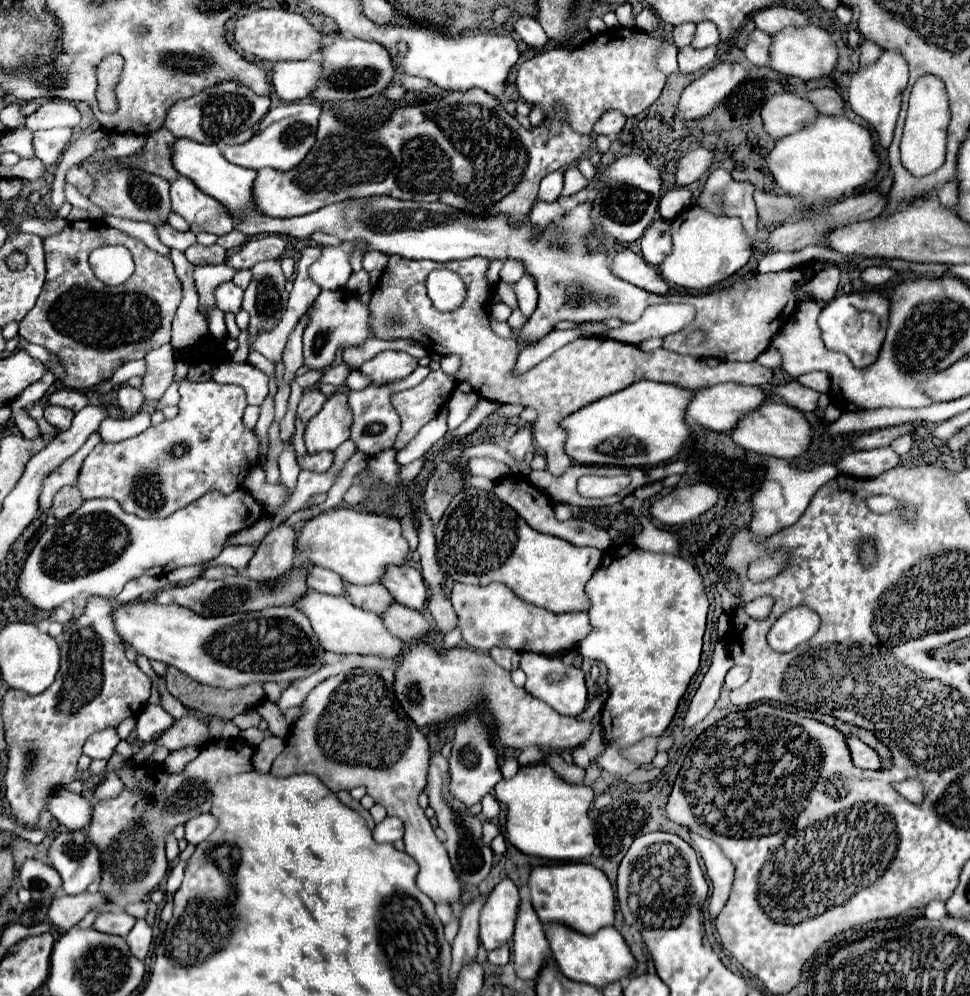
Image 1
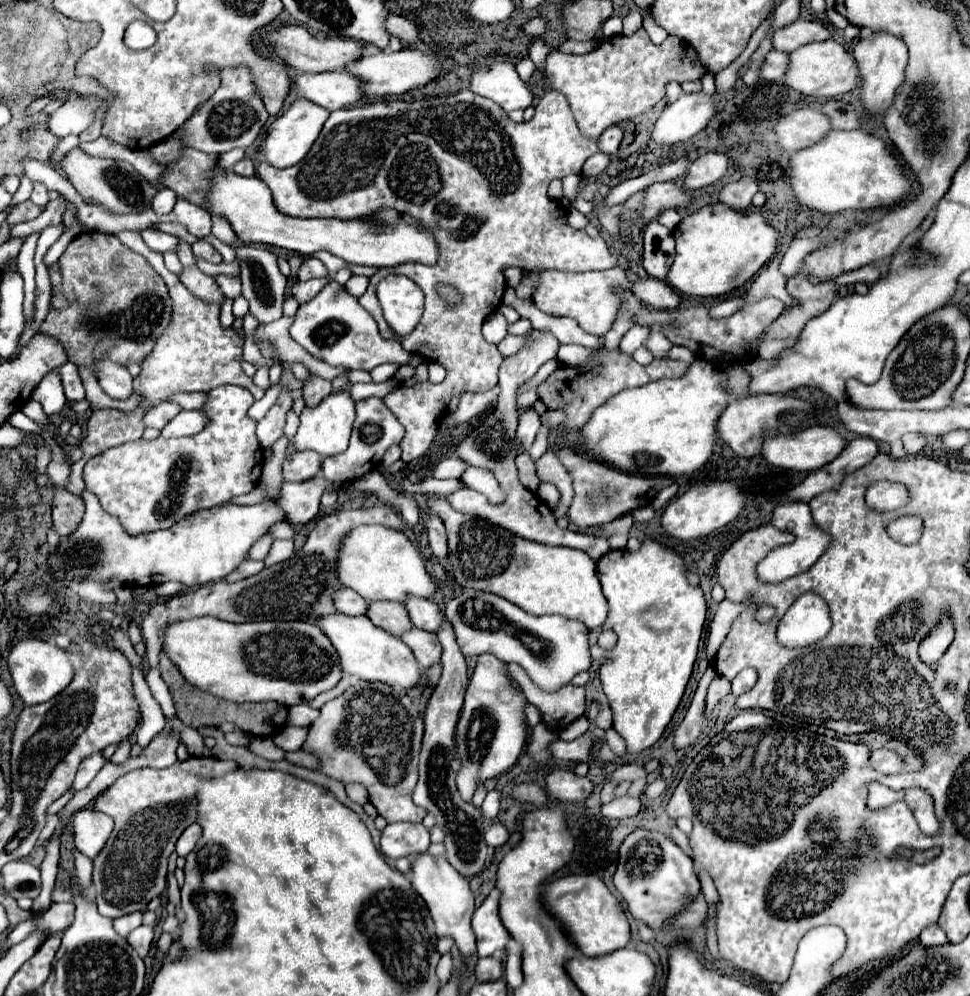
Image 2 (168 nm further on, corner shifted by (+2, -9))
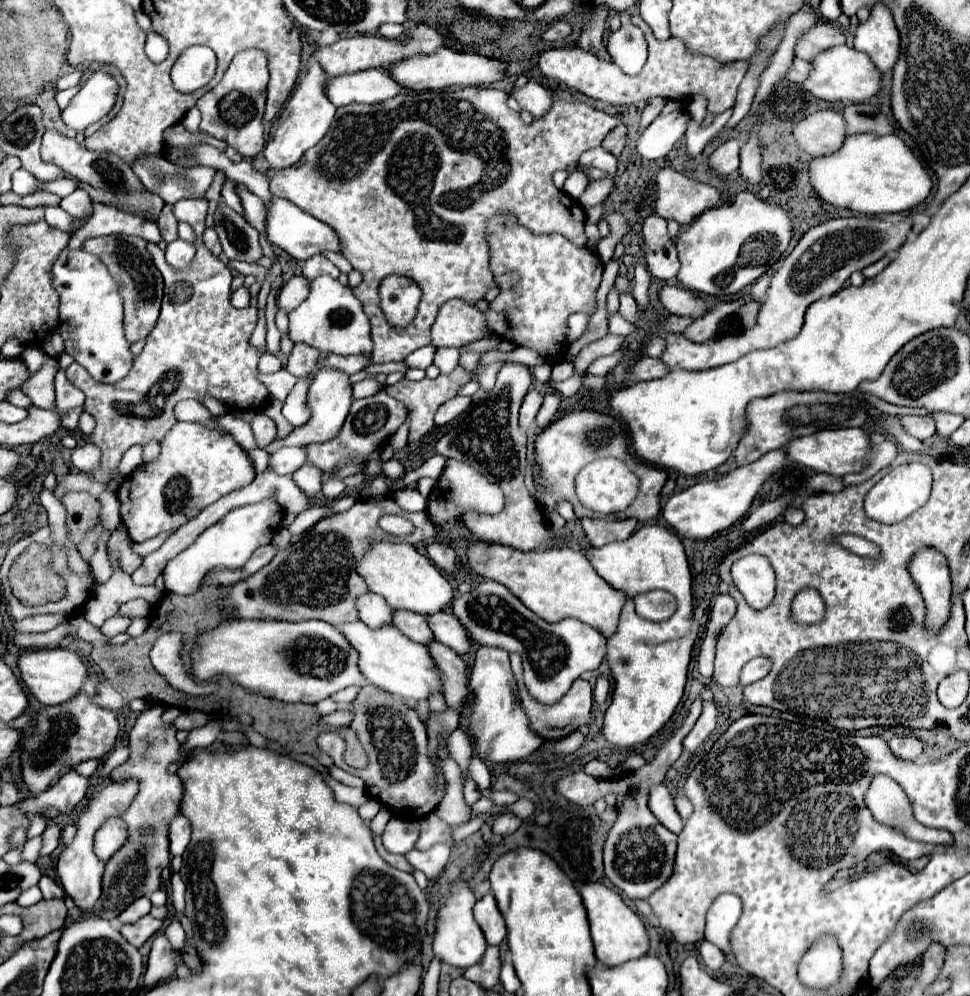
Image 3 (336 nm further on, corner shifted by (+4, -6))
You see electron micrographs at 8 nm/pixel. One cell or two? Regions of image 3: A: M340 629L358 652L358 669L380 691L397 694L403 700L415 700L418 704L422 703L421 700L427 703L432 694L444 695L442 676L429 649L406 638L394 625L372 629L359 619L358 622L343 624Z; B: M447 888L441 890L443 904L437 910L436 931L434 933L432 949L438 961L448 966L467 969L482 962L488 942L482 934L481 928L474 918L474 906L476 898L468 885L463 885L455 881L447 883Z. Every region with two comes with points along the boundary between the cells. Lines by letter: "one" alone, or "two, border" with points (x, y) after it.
A: one
B: one

